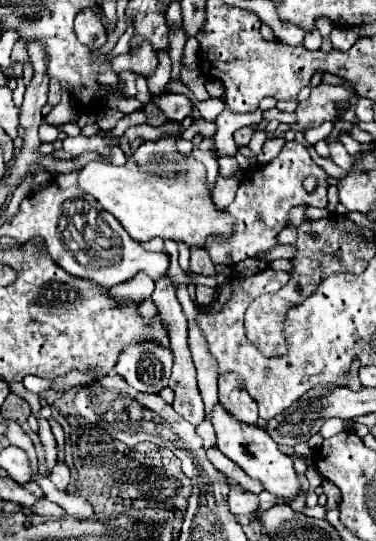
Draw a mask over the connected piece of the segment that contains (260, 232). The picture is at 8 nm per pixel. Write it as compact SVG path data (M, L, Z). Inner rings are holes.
M287 141L281 149L281 153L257 167L253 173L245 173L243 181L239 183L237 197L233 203L227 207L227 213L235 219L233 231L229 237L223 235L209 235L205 251L209 253L213 263L223 263L223 265L237 265L239 261L247 257L255 257L259 251L271 249L275 243L277 233L287 225L289 209L297 205L313 205L313 207L327 207L327 173L311 159L309 151L305 145ZM305 177L315 177L317 187L315 191L307 191L303 187Z

